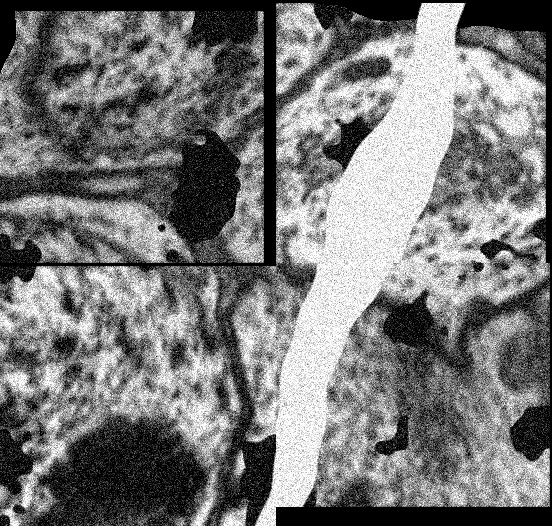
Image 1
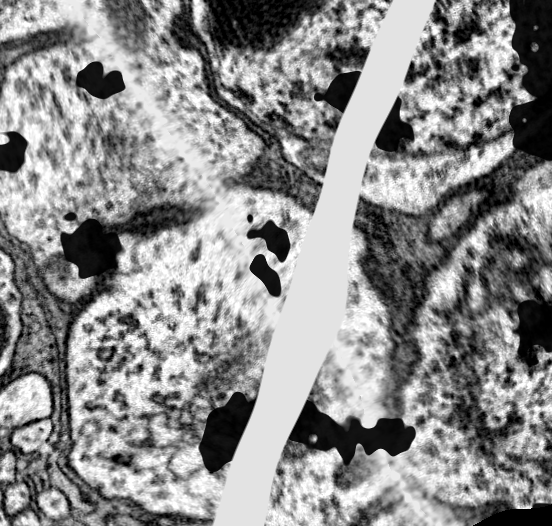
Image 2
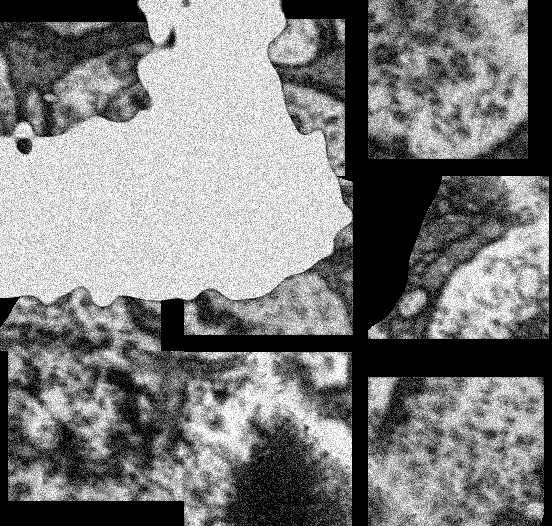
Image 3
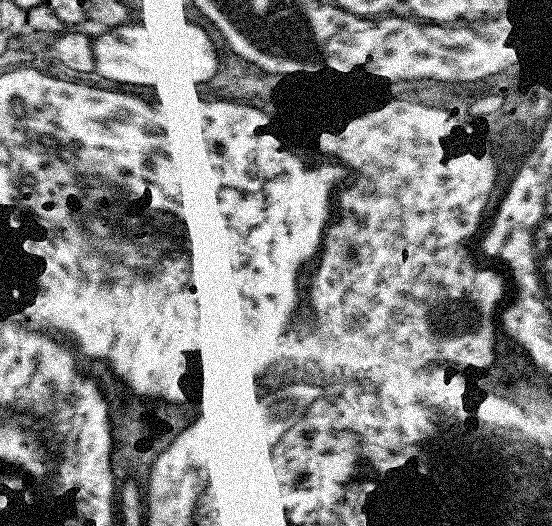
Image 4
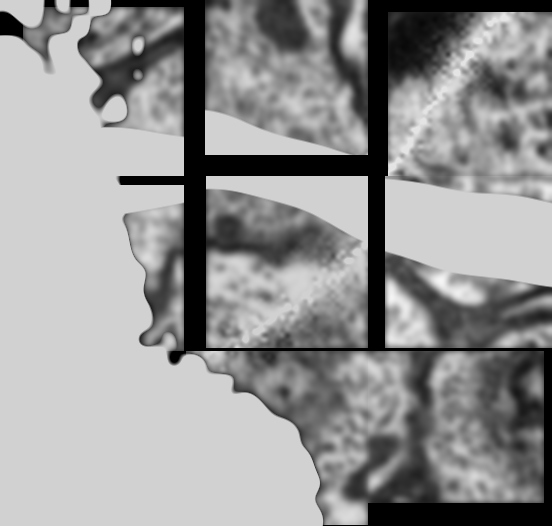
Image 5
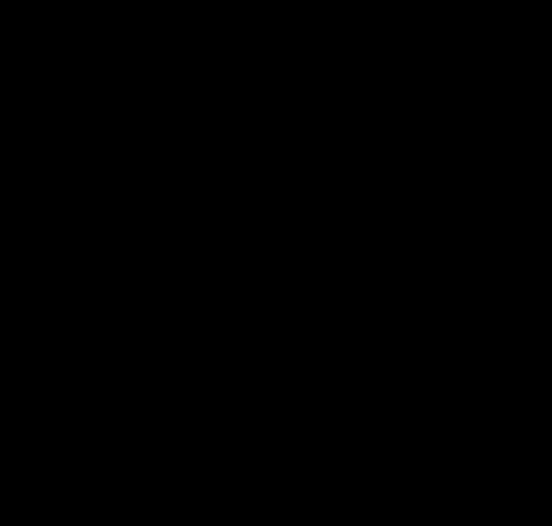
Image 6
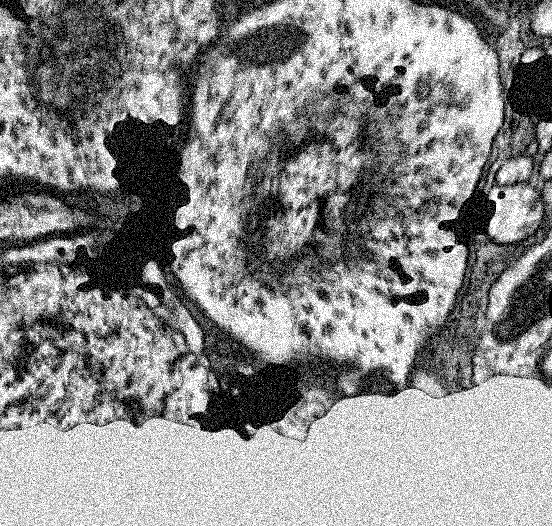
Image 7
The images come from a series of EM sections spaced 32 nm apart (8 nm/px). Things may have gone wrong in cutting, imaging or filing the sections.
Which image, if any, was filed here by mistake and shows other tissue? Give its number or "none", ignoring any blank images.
none

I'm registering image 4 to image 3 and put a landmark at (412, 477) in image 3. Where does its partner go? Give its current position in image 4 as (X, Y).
(346, 287)

